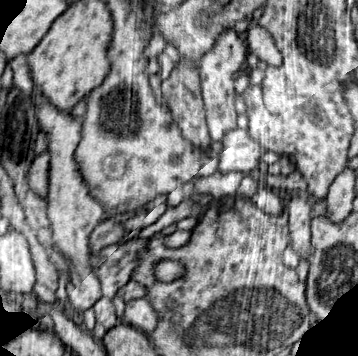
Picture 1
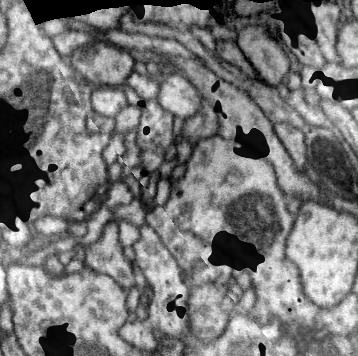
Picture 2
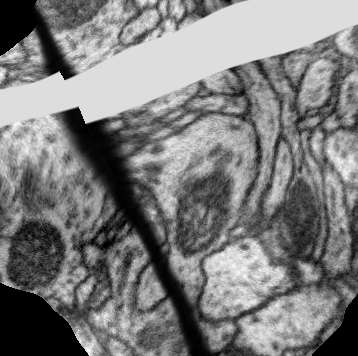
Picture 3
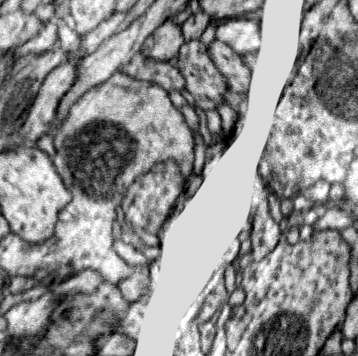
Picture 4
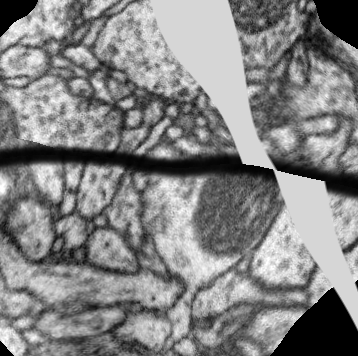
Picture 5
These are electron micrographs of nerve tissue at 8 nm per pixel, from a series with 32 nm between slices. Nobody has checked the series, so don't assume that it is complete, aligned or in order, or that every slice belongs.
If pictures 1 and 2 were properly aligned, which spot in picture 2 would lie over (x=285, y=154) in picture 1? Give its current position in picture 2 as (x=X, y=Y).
(x=61, y=278)

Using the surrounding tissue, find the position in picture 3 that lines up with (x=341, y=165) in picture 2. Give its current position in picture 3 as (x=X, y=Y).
(x=308, y=226)

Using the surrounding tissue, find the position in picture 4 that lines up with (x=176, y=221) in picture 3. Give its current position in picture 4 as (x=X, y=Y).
(x=121, y=174)

